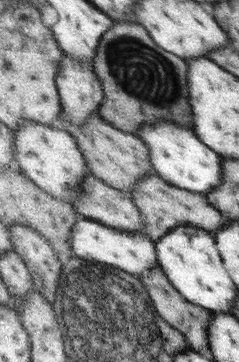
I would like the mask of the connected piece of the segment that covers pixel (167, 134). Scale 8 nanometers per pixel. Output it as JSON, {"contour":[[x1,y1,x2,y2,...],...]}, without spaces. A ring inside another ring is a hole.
{"contour":[[161,120,142,125,137,135,149,145,149,159,153,161,156,174,170,185,203,195,222,185,222,157,214,153,210,146,204,145,194,131,172,121]]}

